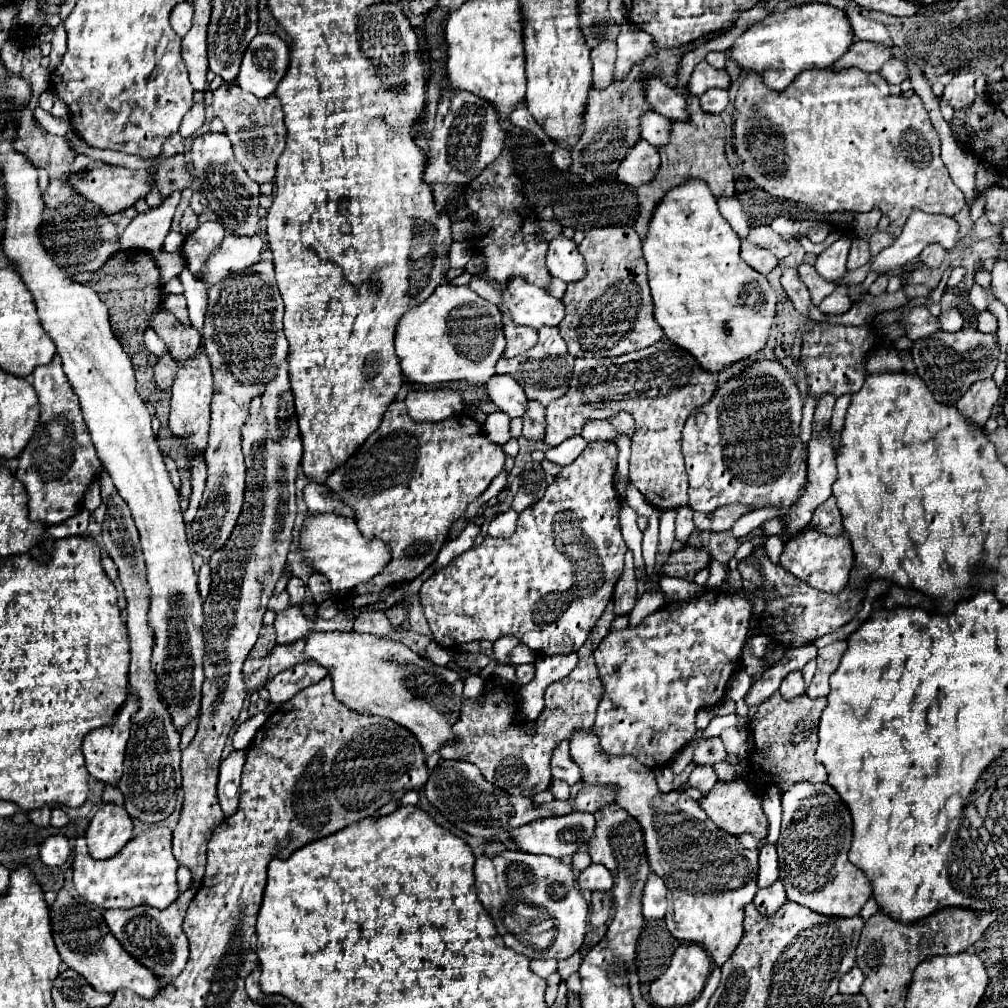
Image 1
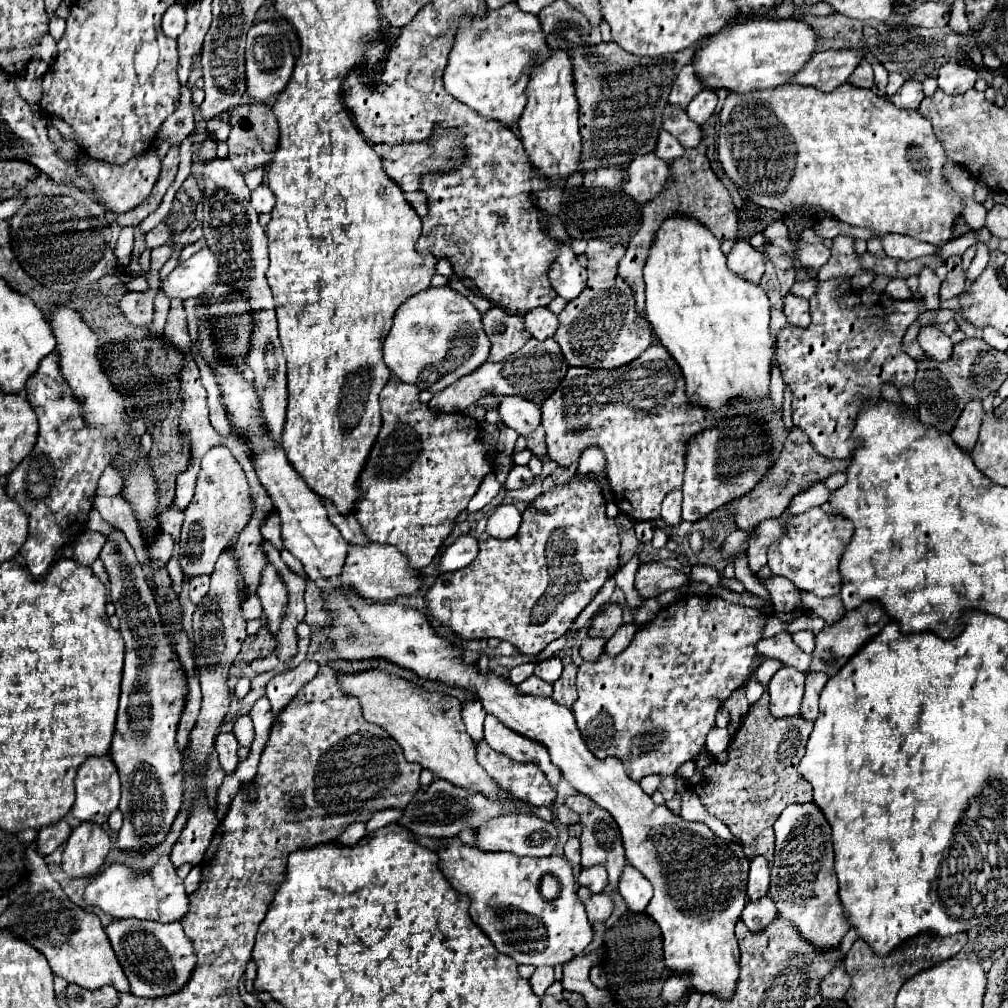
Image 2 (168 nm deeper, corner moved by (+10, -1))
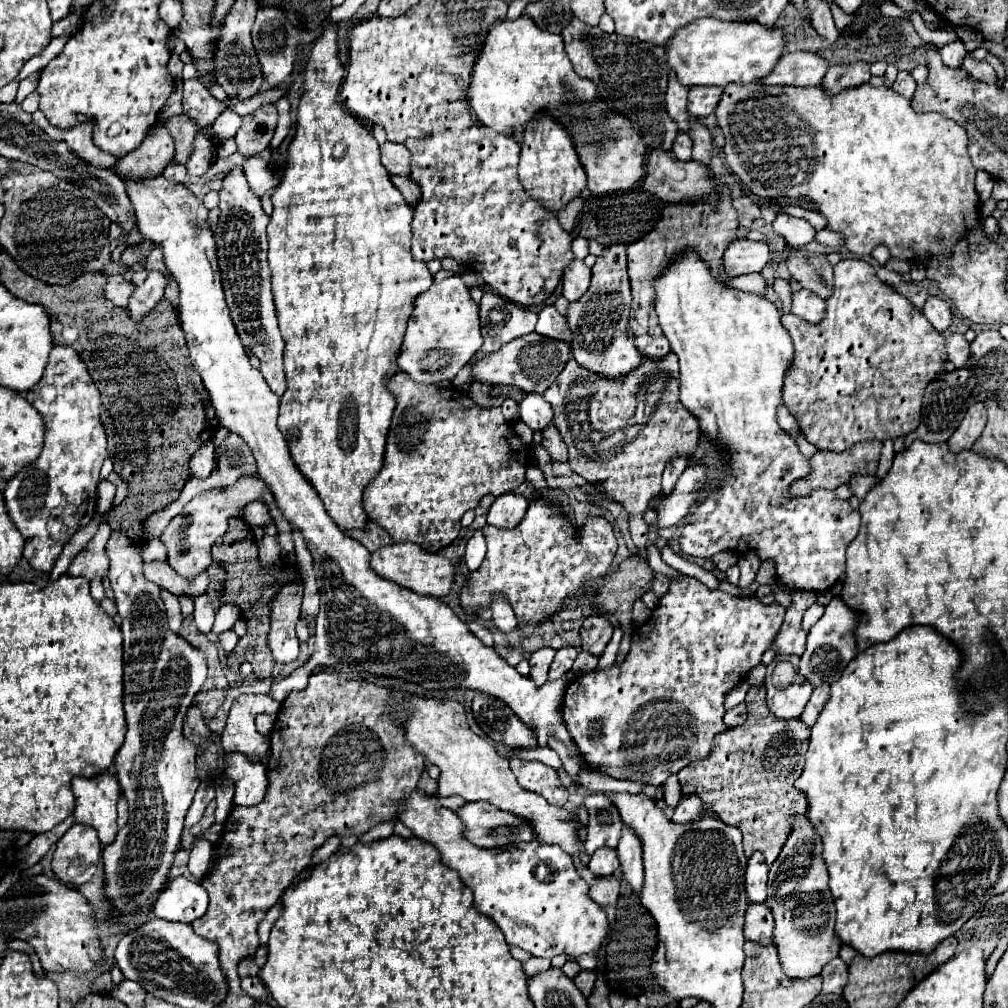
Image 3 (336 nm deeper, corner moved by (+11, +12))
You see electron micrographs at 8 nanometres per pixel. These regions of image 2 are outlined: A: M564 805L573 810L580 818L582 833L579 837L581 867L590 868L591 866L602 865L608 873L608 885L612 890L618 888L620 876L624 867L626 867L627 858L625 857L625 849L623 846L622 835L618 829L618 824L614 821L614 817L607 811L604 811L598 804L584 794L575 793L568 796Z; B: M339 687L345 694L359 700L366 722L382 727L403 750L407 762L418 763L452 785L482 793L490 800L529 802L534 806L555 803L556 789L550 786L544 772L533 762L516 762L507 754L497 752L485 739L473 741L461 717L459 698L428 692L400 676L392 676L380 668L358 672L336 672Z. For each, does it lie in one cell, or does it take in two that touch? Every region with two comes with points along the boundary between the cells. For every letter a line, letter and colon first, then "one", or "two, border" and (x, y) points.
A: one
B: two, border (473, 741), (475, 758), (479, 765), (513, 798)

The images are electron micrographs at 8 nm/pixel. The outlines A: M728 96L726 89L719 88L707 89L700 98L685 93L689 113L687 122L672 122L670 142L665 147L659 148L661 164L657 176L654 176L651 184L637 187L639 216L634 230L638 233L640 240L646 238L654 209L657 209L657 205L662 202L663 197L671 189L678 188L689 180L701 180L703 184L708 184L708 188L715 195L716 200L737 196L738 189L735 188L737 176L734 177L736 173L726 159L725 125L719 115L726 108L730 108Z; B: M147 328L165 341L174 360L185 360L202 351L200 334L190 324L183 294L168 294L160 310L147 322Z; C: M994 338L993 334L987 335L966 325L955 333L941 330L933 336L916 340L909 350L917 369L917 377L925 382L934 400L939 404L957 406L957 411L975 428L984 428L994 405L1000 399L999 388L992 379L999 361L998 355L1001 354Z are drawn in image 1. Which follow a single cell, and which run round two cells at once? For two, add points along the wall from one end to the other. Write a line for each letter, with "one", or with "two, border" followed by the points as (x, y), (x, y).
A: two, border (699, 98), (698, 103), (703, 111), (718, 114)
B: two, border (161, 307), (169, 310), (184, 324), (190, 324)
C: two, border (991, 378), (978, 380), (957, 401), (957, 405)

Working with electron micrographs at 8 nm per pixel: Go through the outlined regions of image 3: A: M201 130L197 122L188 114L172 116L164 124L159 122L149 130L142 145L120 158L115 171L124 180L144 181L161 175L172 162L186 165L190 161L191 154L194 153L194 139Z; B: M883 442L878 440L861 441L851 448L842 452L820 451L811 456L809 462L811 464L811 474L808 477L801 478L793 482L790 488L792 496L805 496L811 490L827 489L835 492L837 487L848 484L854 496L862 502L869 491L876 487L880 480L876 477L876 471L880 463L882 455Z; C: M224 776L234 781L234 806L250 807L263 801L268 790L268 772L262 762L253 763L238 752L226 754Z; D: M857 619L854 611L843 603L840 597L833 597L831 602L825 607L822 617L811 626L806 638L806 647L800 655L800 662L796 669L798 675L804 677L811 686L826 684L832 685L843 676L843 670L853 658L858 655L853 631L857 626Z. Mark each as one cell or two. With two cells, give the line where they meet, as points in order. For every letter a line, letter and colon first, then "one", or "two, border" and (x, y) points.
A: two, border (164, 124), (174, 143), (173, 161)
B: two, border (875, 476), (855, 474), (848, 483)
C: one
D: one

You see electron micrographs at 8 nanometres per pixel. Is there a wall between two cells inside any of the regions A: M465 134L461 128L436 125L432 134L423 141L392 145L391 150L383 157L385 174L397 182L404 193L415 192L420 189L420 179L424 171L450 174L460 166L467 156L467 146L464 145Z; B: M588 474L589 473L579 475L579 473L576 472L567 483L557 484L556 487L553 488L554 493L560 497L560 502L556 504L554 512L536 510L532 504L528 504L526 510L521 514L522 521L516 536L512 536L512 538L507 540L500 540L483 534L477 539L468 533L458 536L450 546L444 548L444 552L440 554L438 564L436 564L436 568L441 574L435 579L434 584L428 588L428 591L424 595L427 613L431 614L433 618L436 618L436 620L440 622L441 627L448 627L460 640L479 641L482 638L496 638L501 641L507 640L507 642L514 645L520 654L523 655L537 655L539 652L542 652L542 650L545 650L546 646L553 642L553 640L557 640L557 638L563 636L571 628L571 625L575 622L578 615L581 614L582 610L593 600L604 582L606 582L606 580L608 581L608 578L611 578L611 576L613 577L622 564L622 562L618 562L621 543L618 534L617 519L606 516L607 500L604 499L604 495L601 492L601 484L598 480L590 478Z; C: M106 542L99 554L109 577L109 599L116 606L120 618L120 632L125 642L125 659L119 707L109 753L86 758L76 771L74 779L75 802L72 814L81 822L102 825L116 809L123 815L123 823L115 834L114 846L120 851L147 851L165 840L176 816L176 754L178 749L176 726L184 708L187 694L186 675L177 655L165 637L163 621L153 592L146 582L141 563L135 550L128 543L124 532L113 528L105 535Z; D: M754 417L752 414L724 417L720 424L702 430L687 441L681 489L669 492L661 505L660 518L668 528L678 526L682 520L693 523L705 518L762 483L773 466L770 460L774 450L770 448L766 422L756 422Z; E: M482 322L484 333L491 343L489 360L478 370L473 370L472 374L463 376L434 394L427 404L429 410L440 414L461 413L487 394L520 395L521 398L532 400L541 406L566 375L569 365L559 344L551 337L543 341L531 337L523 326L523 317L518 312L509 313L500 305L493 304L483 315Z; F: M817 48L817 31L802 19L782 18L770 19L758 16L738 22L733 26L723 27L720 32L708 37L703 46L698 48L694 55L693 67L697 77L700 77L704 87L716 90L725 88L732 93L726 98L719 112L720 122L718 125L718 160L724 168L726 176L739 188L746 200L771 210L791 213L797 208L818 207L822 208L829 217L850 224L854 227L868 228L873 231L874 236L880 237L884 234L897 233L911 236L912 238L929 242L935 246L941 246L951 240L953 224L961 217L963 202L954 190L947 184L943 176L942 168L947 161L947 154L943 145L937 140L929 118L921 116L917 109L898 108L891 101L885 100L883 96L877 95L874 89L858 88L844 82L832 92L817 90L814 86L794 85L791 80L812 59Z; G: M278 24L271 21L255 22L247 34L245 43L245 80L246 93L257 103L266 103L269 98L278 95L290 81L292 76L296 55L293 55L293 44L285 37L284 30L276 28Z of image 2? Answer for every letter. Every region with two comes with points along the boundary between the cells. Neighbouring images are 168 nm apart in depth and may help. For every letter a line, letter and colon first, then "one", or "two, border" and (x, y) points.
A: one
B: two, border (477, 539), (478, 549), (475, 557), (469, 563), (464, 567), (441, 574)
C: two, border (109, 753), (117, 770), (120, 783), (118, 808)
D: two, border (681, 489), (680, 517), (682, 519)
E: two, border (530, 336), (515, 352), (501, 360), (489, 359)
F: two, border (790, 83), (782, 83), (775, 87), (746, 92), (732, 91)
G: one

